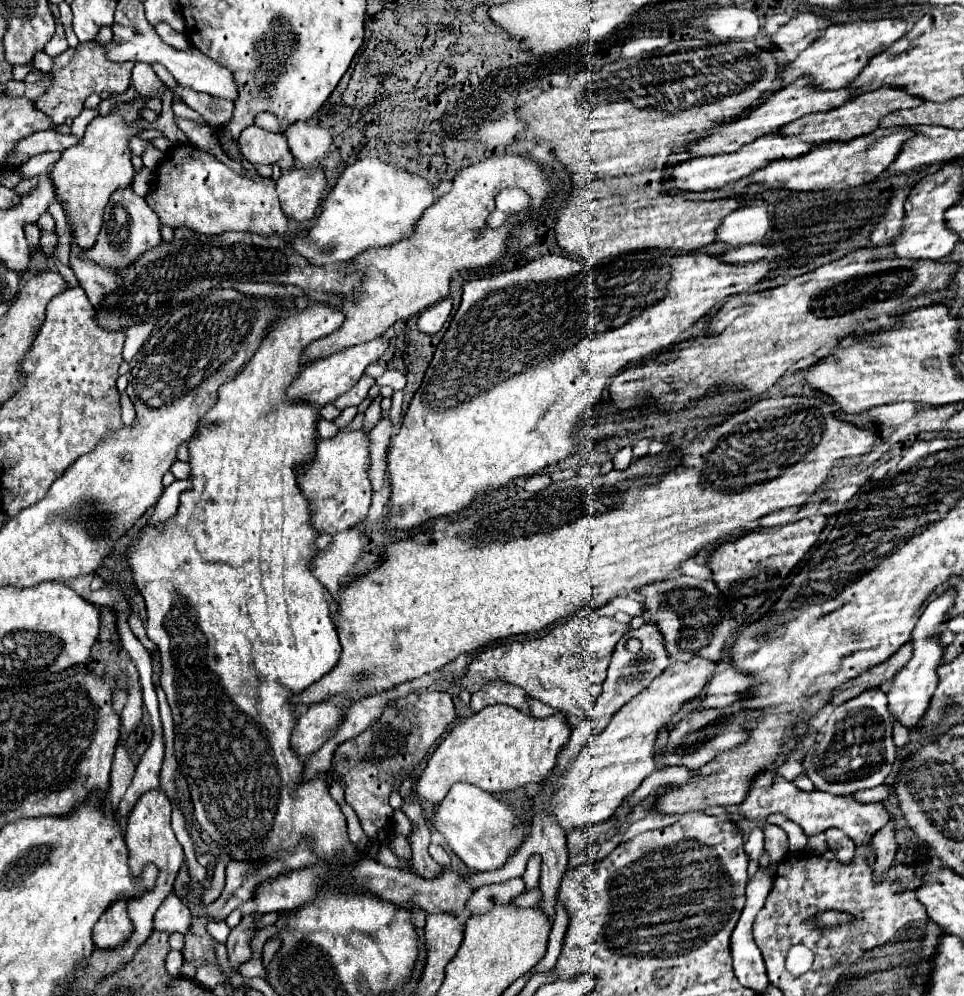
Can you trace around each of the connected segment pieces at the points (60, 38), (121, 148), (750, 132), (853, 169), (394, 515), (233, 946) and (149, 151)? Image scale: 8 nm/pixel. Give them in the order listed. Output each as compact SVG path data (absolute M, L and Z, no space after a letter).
M56 20L56 30L54 36L51 40L45 45L44 52L50 57L54 58L55 56L63 53L69 48L65 30L60 22Z
M137 98L133 104L115 106L109 116L97 116L87 126L87 132L81 144L65 150L49 172L49 176L53 176L53 188L57 188L57 200L65 208L69 222L73 224L75 242L81 250L93 248L103 222L103 208L109 202L109 196L117 188L125 188L133 182L131 150L127 142L129 142L129 136L137 134L131 122L139 120L139 110L143 106L151 110L161 110L161 100Z
M801 78L793 84L789 84L787 88L771 94L761 106L757 106L749 116L743 116L735 122L729 122L725 124L719 132L715 134L709 134L697 142L693 142L687 152L691 154L691 158L701 158L701 156L715 156L715 154L727 154L727 152L737 152L739 146L743 144L749 144L753 142L755 138L759 136L765 136L769 132L777 132L779 128L783 128L785 124L793 122L793 120L799 120L801 116L807 116L807 114L813 114L813 112L829 112L841 104L847 102L847 96L849 92L845 92L845 88L841 90L831 90L831 92L819 92L815 88L809 86L809 80L807 78Z
M877 128L875 132L867 136L859 136L851 142L829 142L819 148L813 148L811 152L793 158L793 160L775 160L773 164L767 164L765 168L753 172L751 176L733 182L731 186L725 186L719 190L719 198L729 196L743 196L749 186L761 184L767 188L785 188L791 192L821 192L821 190L835 190L843 192L847 188L857 188L873 182L897 156L901 144L913 136L909 128Z
M643 250L625 254L621 258L615 258L609 264L591 266L589 262L569 260L563 256L543 256L537 258L521 268L515 268L511 272L499 272L495 276L487 278L475 278L463 284L463 300L453 316L453 322L449 330L445 332L441 344L435 350L435 356L425 372L425 380L419 386L419 390L413 396L413 402L401 422L401 428L391 438L391 448L387 456L387 470L391 480L391 516L389 516L389 528L417 528L423 522L447 516L463 510L469 506L477 494L487 494L497 488L507 486L517 476L531 476L539 472L541 468L555 464L571 454L577 452L577 440L573 438L575 424L581 424L581 416L587 412L587 408L601 398L603 384L613 378L617 372L627 368L629 364L643 364L651 350L661 350L675 344L675 338L681 336L689 326L693 326L699 318L703 318L715 304L723 304L729 296L747 292L751 286L755 286L767 272L771 270L771 262L759 260L745 266L733 266L725 264L715 256L707 254L669 254L661 250Z
M255 914L245 916L239 926L235 926L227 938L227 956L229 956L229 966L233 972L239 970L241 964L249 962L253 956L251 950L251 940L255 936Z
M149 144L141 156L145 167L157 167L163 160L164 153Z

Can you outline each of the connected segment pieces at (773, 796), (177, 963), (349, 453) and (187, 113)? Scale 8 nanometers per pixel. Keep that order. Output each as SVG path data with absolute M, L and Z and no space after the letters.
M777 772L759 774L749 790L747 800L739 806L739 810L747 820L751 820L755 824L765 824L765 820L771 814L783 814L783 816L791 818L795 824L799 824L807 836L821 834L827 828L835 826L835 828L843 830L847 836L851 836L857 846L867 844L873 838L873 834L889 822L889 812L887 812L885 804L863 804L851 796L833 796L833 794L819 792L819 790L801 792L795 788L793 782L787 782Z
M171 950L171 952L167 954L167 958L165 958L165 968L167 968L167 972L169 972L171 976L179 976L181 964L183 964L181 952L179 952L179 950Z
M339 430L337 436L315 444L315 456L303 466L295 468L301 494L311 508L311 526L319 534L337 534L353 524L365 520L371 506L371 482L369 482L369 438L363 430L347 432Z
M173 102L173 112L175 112L175 116L179 116L179 118L187 118L187 120L197 120L197 122L203 122L203 118L195 112L195 110L191 110L185 102Z

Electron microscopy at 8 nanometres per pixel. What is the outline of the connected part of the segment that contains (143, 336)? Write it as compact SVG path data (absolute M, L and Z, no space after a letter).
M141 322L141 324L133 324L133 328L127 328L127 340L125 340L125 348L123 348L123 358L127 362L133 360L133 356L139 352L143 342L149 338L153 328L155 328L153 322Z

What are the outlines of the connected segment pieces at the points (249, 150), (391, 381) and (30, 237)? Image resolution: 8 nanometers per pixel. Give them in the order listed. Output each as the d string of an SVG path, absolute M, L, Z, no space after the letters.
M249 126L241 132L241 152L251 164L277 164L281 170L295 166L283 134Z
M385 370L383 376L379 376L375 380L379 386L389 386L393 390L403 390L405 388L405 376L399 372L399 370Z
M37 222L33 224L25 224L25 236L27 236L27 242L31 248L35 248L39 244L39 236L41 236L41 230L37 226Z

